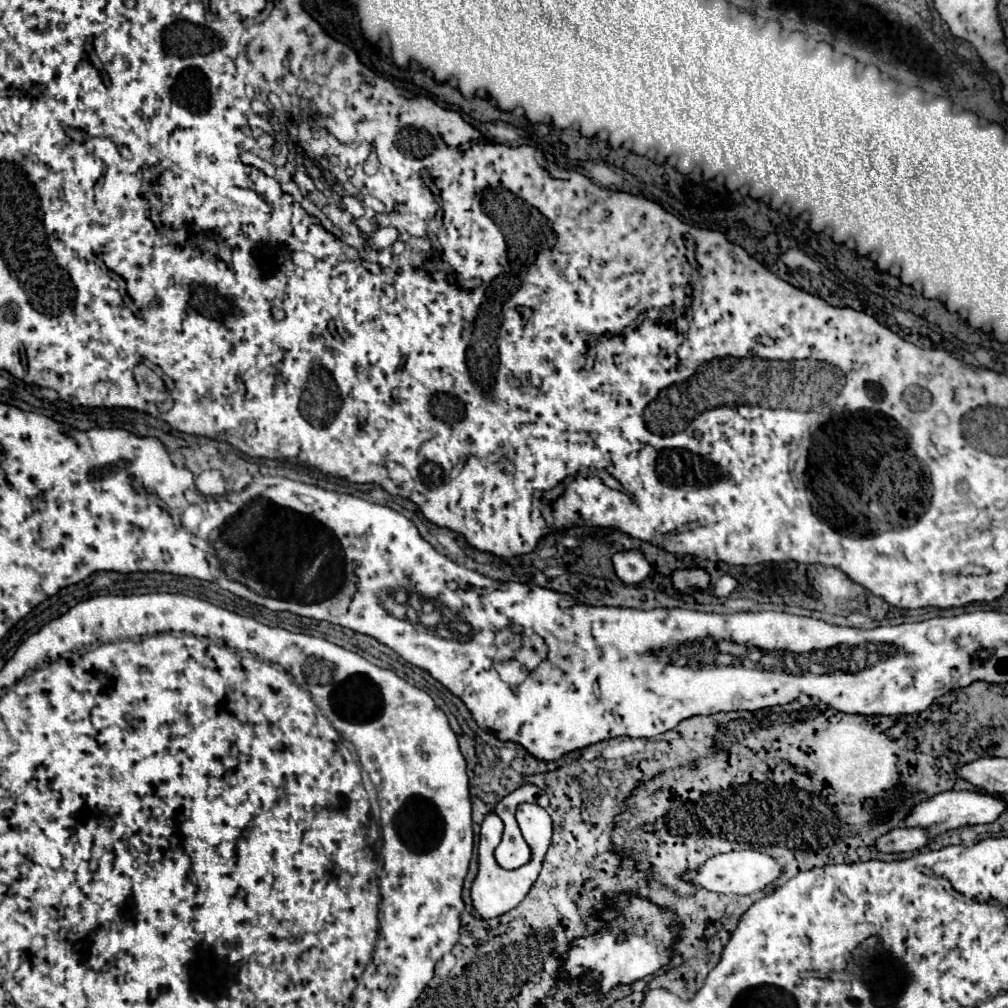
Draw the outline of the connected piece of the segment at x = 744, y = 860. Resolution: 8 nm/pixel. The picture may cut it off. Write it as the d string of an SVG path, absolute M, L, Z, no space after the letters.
M752 850L750 852L718 854L706 862L702 862L698 868L694 868L694 870L688 868L680 874L680 878L684 882L700 886L704 890L718 892L718 894L752 894L752 892L766 888L778 876L780 876L780 864L776 864L776 860L772 860L770 856L764 856L764 854L752 852Z

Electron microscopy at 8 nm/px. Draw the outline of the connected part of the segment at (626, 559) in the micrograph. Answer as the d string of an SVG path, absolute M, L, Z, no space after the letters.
M626 550L626 552L616 552L612 556L612 564L616 570L616 576L624 582L624 584L638 584L642 582L648 572L650 572L650 564L644 556L644 552L640 550Z

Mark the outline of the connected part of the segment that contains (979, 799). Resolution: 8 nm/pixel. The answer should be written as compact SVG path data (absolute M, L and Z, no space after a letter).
M940 792L924 802L918 802L904 818L906 828L924 828L930 832L930 838L944 834L948 830L956 830L960 826L974 826L974 824L988 824L994 822L998 814L1006 810L1004 800L984 794L984 792Z

